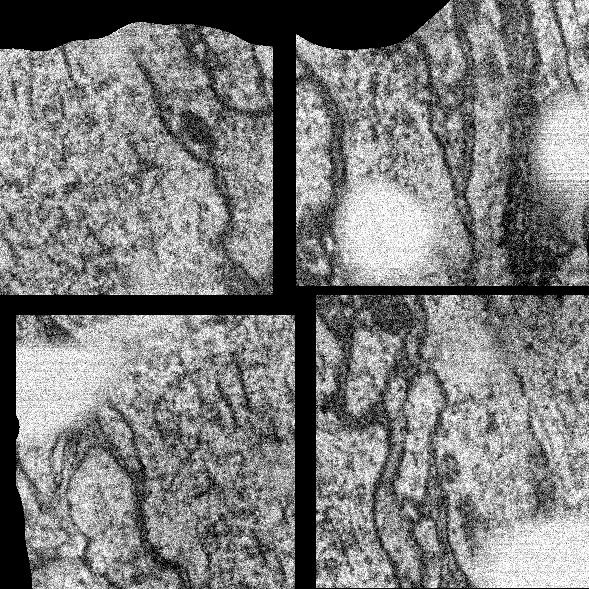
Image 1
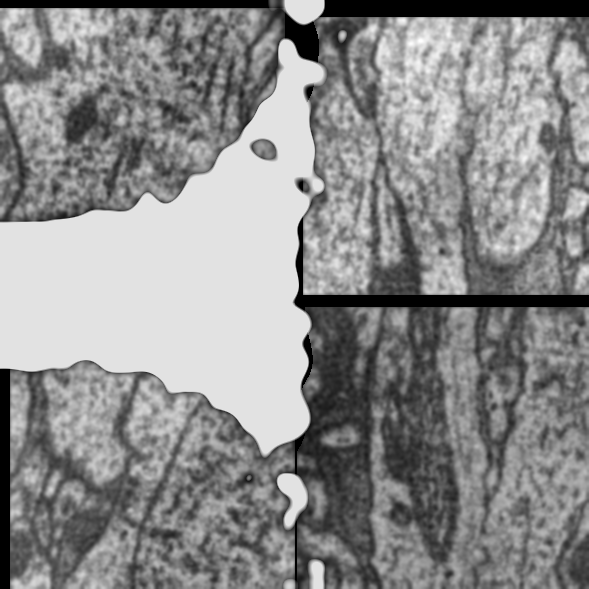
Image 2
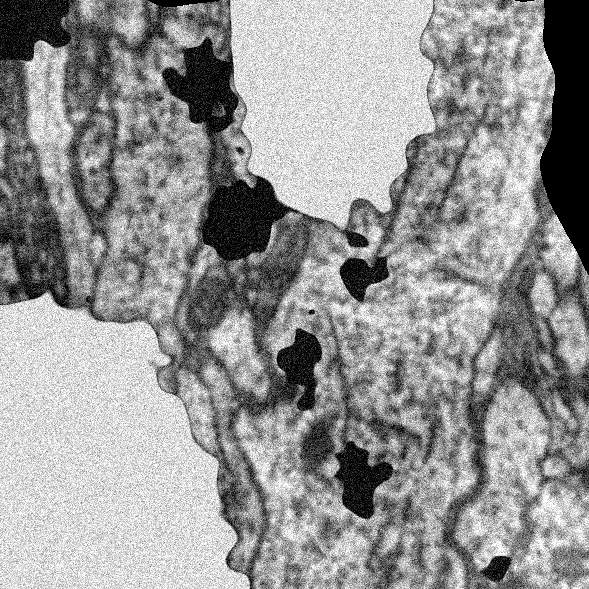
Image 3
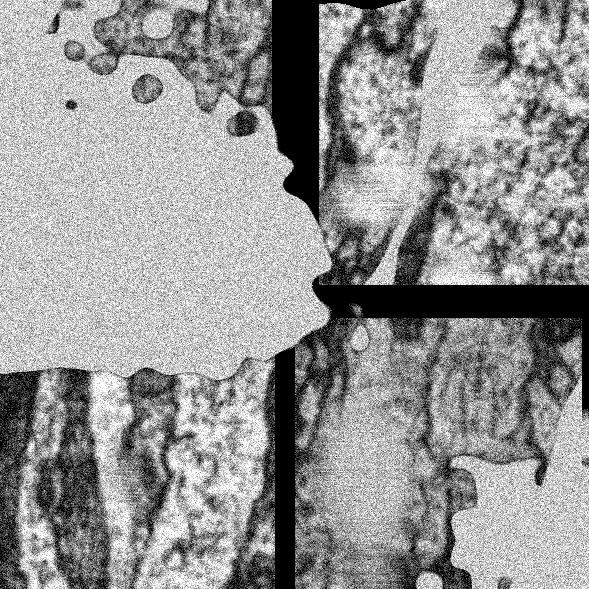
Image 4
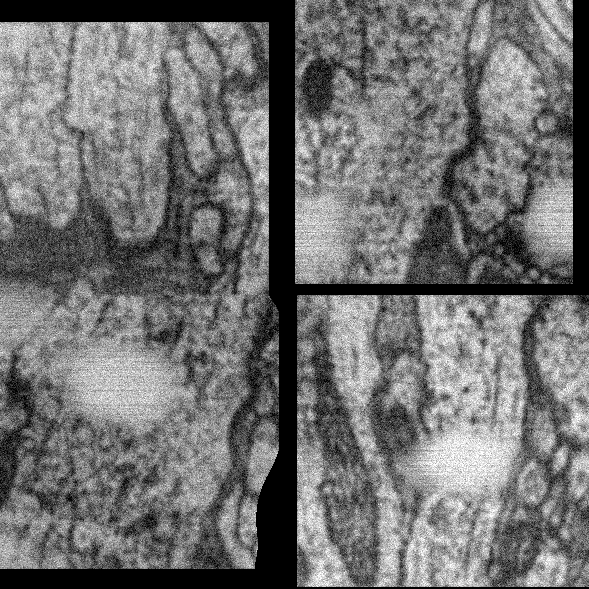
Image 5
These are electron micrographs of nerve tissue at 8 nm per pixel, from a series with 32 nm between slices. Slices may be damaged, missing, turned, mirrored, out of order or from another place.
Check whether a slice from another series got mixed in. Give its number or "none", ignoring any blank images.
none

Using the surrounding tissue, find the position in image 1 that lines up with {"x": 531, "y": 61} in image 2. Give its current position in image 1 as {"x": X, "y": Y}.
{"x": 462, "y": 391}

